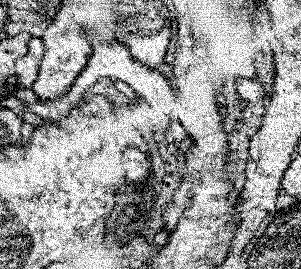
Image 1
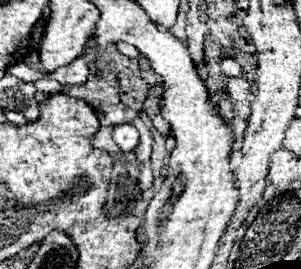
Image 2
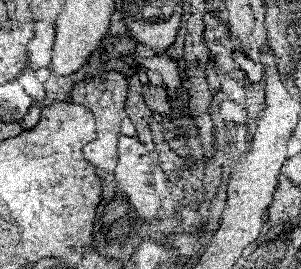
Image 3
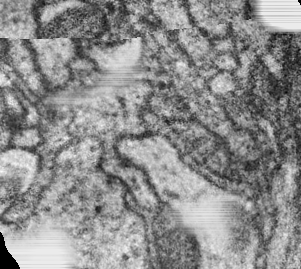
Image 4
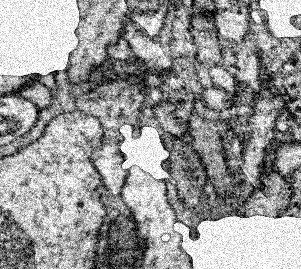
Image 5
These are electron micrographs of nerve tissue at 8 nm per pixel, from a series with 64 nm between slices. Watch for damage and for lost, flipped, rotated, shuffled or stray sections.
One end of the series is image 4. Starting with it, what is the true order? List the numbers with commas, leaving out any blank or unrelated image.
4, 5, 3, 1, 2

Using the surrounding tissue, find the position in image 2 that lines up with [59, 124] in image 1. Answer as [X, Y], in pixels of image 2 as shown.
[68, 88]

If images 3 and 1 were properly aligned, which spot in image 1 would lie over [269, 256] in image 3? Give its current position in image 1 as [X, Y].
[282, 238]

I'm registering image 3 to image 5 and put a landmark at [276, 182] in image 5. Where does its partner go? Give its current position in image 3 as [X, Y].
[286, 196]

